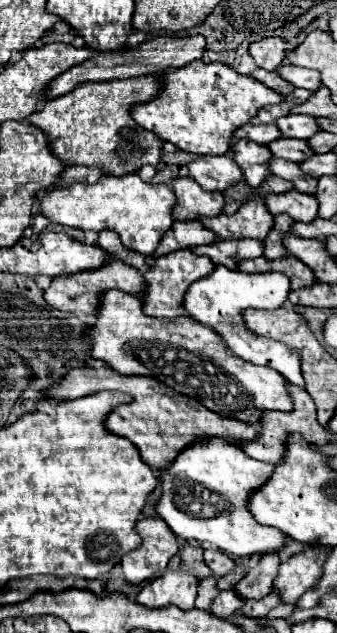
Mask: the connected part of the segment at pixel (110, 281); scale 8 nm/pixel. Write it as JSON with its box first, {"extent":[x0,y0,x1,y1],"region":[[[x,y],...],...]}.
{"extent":[43,258,145,314],"region":[[[109,258],[105,262],[105,266],[95,268],[95,270],[55,276],[51,280],[51,286],[43,292],[43,298],[45,298],[45,302],[49,306],[53,306],[57,310],[93,314],[97,310],[99,294],[105,292],[105,290],[111,290],[111,288],[117,288],[117,290],[123,290],[123,292],[129,292],[129,294],[141,294],[145,290],[145,280],[141,278],[141,274],[133,266],[127,266],[121,260],[117,260],[117,258]]]}

